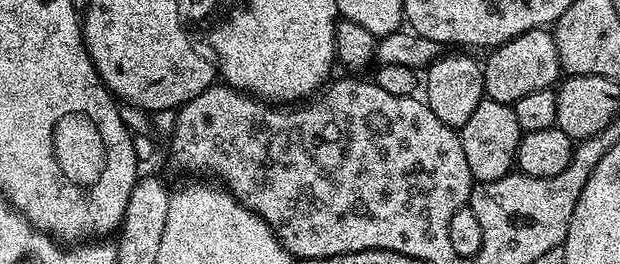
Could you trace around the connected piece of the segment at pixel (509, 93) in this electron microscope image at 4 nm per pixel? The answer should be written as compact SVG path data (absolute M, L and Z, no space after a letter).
M545 27L533 28L493 49L482 64L485 99L504 102L513 106L524 94L536 90L554 88L559 83L562 64L558 61L558 51L553 31Z

